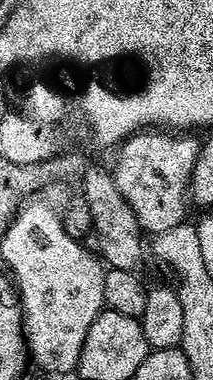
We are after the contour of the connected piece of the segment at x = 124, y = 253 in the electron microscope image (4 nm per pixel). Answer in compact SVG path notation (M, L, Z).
M96 163L90 164L82 179L84 203L91 212L92 229L100 246L101 259L111 268L122 271L137 271L142 262L142 240L144 233L140 229L133 209L126 204L125 198L113 180L111 169Z

